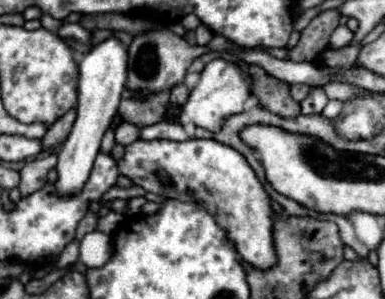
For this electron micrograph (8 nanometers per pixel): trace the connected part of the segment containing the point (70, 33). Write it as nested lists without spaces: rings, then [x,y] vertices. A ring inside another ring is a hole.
[[[65,23],[65,25],[59,29],[57,35],[63,37],[63,39],[75,39],[75,41],[79,41],[79,43],[89,43],[89,41],[91,41],[91,31],[83,29],[79,23]]]

